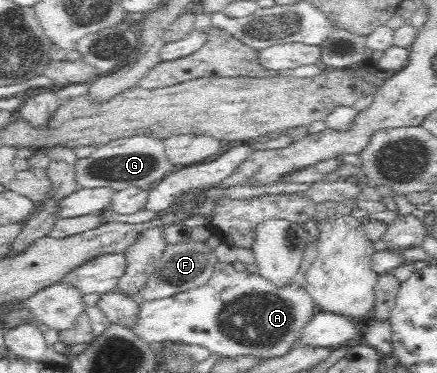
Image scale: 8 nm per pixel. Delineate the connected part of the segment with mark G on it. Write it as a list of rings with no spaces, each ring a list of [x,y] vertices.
[[[135,135],[99,145],[96,152],[89,153],[85,158],[77,161],[75,172],[78,187],[105,186],[114,190],[124,186],[136,186],[140,189],[146,189],[148,185],[153,187],[180,168],[168,161],[165,146],[165,140],[156,139],[151,135]]]

